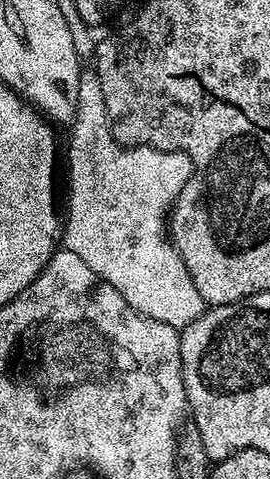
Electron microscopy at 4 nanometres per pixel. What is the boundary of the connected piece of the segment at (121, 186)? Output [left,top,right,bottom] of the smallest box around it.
[62,68,206,328]

